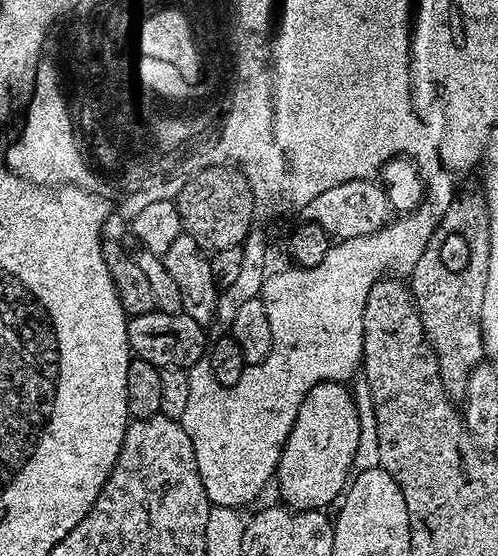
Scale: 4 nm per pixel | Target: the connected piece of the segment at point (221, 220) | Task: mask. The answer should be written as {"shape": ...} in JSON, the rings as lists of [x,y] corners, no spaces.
{"shape":[[[223,165],[197,173],[188,181],[184,189],[181,189],[177,195],[176,202],[183,232],[190,235],[192,241],[196,241],[196,245],[200,245],[200,249],[207,253],[213,253],[220,249],[242,247],[250,231],[255,226],[254,194],[248,185],[248,177],[244,177],[242,168],[237,165]]]}

